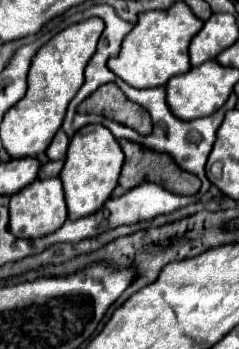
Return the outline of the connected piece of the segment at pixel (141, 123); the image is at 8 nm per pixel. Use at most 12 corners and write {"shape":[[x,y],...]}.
{"shape":[[99,86],[77,106],[139,134],[151,134],[147,110],[119,90]]}

